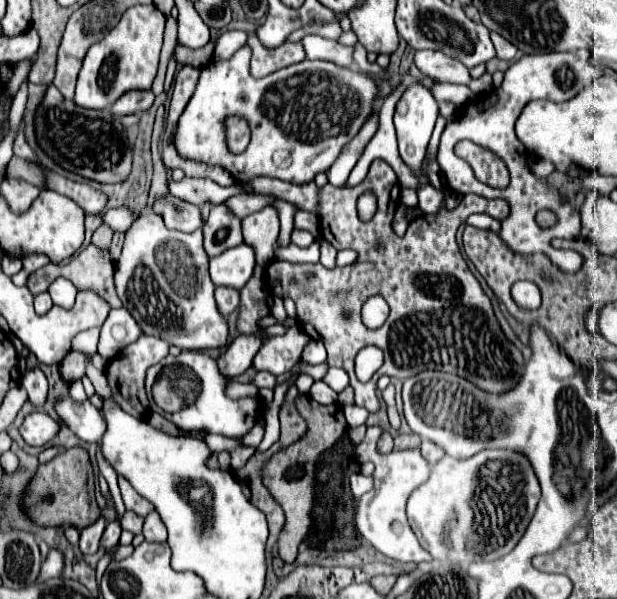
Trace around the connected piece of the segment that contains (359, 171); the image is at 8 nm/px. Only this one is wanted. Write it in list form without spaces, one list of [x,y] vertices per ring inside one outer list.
[[[409,73],[405,74],[402,78],[401,86],[383,100],[383,106],[379,108],[379,128],[375,132],[375,136],[371,138],[371,142],[365,146],[361,158],[357,160],[355,168],[351,170],[351,176],[347,180],[345,186],[355,186],[359,184],[365,174],[367,174],[367,168],[369,164],[375,160],[375,158],[383,158],[387,160],[387,164],[393,166],[401,186],[407,186],[407,188],[417,188],[417,178],[411,174],[411,170],[407,170],[407,166],[403,164],[399,152],[397,152],[397,140],[395,140],[395,128],[393,128],[393,110],[395,110],[395,104],[399,100],[399,96],[403,94],[403,90],[407,89],[413,83],[419,82],[418,79],[411,76]]]

